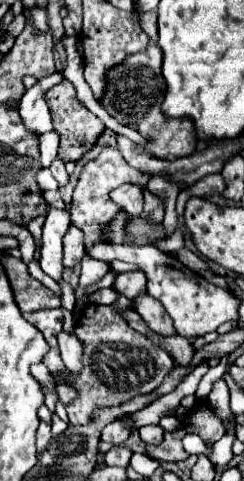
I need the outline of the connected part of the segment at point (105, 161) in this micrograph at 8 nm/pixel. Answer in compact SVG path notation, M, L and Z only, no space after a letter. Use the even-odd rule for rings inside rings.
M106 145L100 155L86 163L80 177L78 177L78 183L76 183L76 189L74 189L74 195L72 195L72 203L70 203L70 217L72 217L72 223L84 231L86 235L86 251L90 253L90 249L96 245L96 243L108 243L106 239L106 227L114 221L114 217L122 211L120 205L116 205L112 199L110 199L110 191L120 187L122 183L136 183L140 187L146 187L150 175L140 171L140 169L134 169L126 163L126 159L120 155L120 151L116 147L110 147Z

